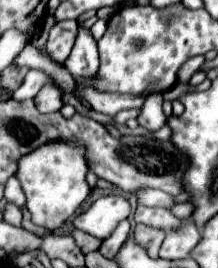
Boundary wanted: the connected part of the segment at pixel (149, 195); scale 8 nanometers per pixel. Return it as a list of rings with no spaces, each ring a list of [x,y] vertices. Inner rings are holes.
[[[146,189],[146,191],[140,191],[136,193],[138,195],[138,203],[140,205],[148,205],[148,207],[172,207],[176,201],[172,195],[164,193],[164,191],[158,191],[158,189]]]

